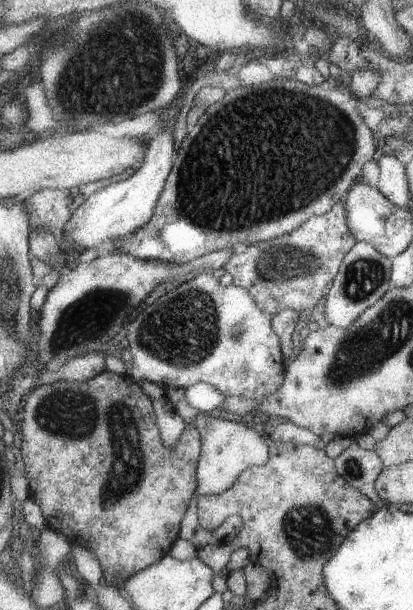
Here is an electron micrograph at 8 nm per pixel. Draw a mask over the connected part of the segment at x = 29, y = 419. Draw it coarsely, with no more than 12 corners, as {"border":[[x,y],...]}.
{"border":[[138,381],[35,387],[46,525],[129,578],[169,552],[200,436],[168,449]]}

